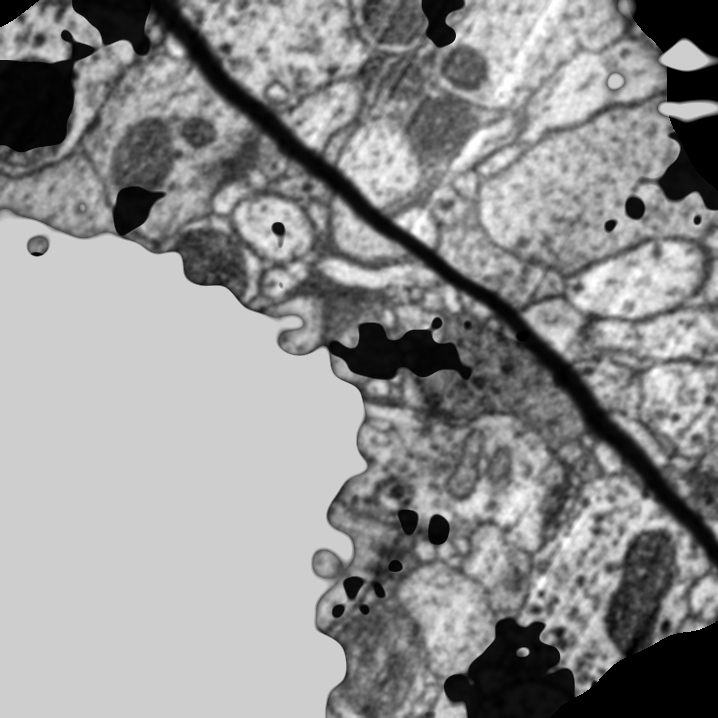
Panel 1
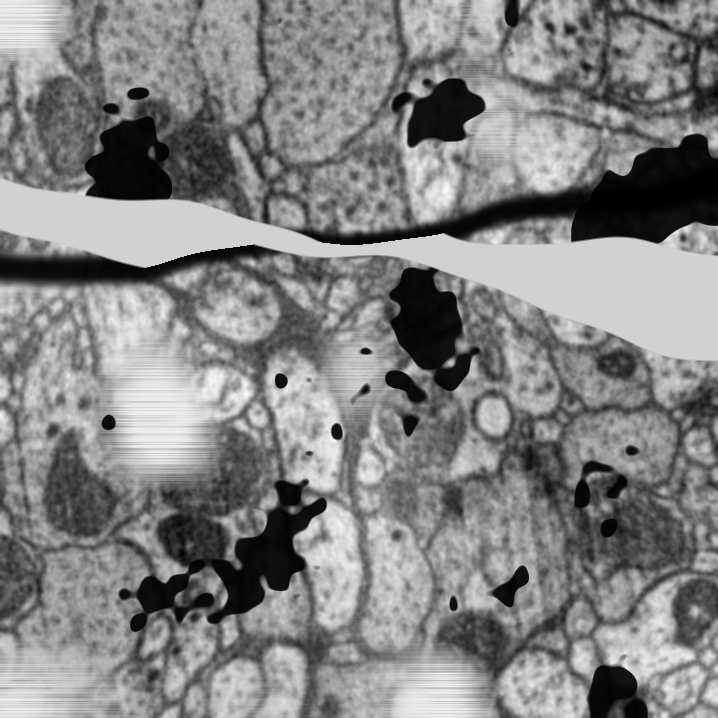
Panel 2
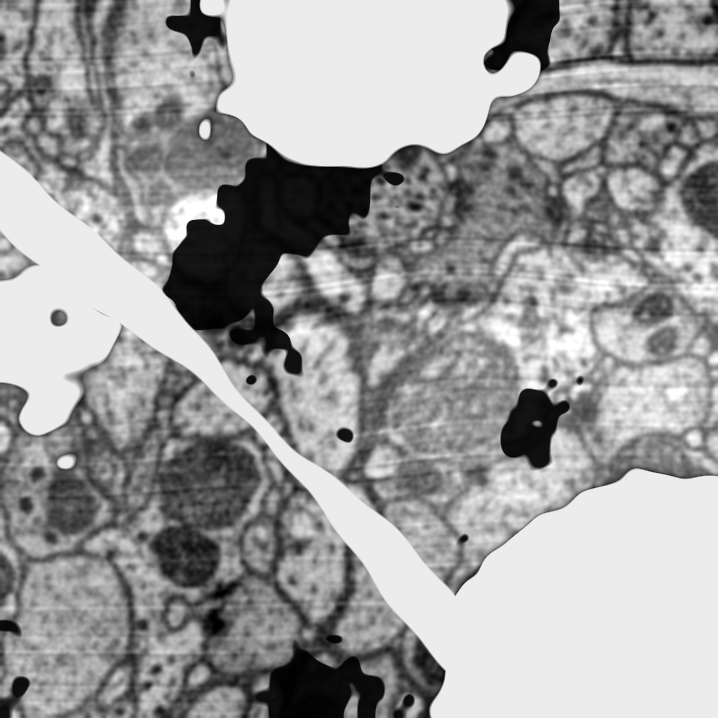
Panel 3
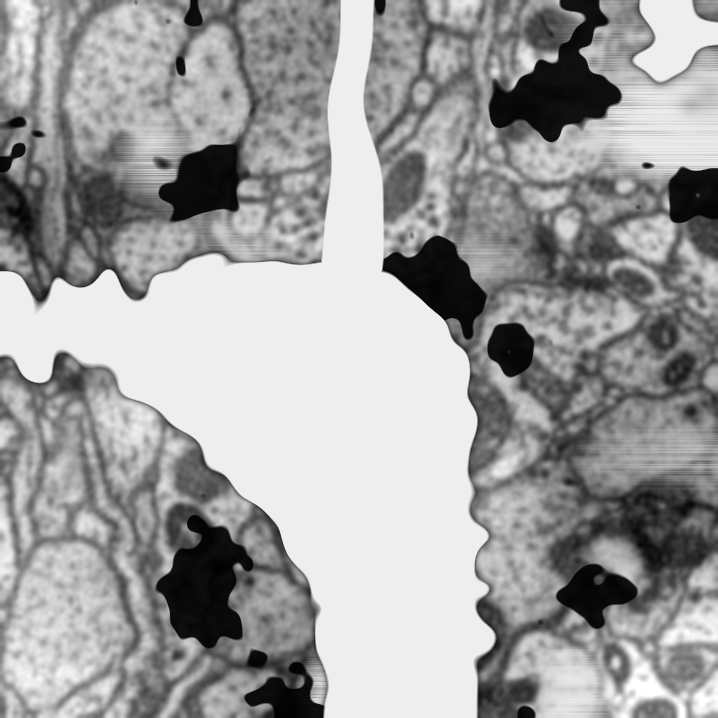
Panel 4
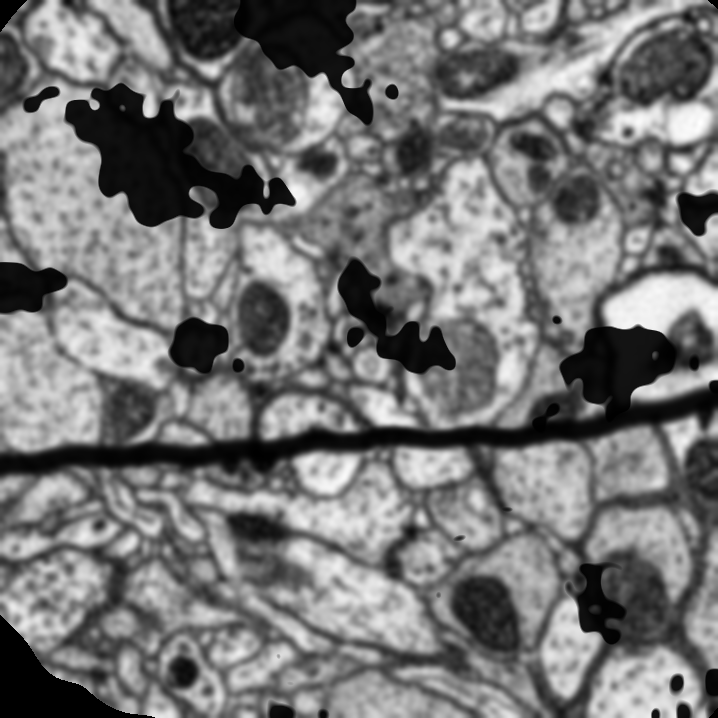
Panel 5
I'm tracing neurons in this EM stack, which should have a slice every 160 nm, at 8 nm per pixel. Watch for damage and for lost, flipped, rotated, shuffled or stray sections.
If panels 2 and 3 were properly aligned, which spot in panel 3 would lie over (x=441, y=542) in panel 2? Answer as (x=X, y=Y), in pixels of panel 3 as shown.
(x=470, y=501)

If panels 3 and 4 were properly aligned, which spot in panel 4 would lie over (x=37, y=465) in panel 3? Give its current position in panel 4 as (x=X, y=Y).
(x=48, y=447)

